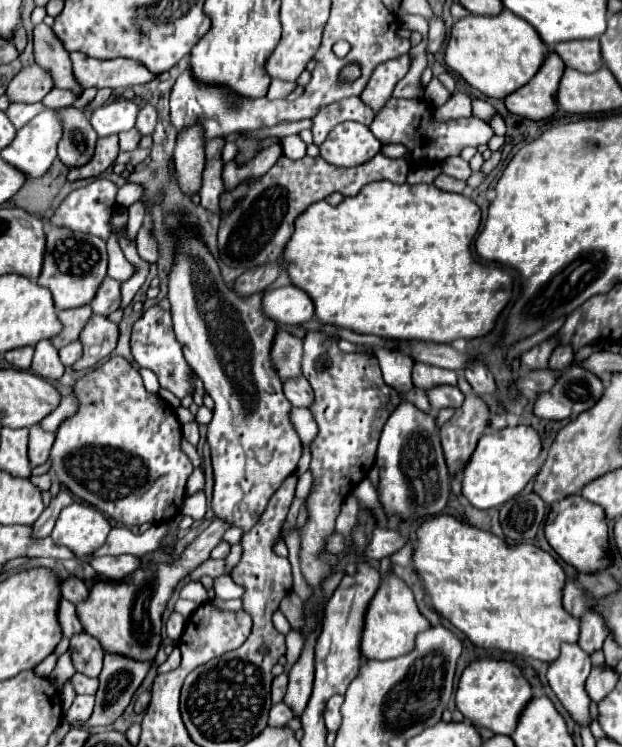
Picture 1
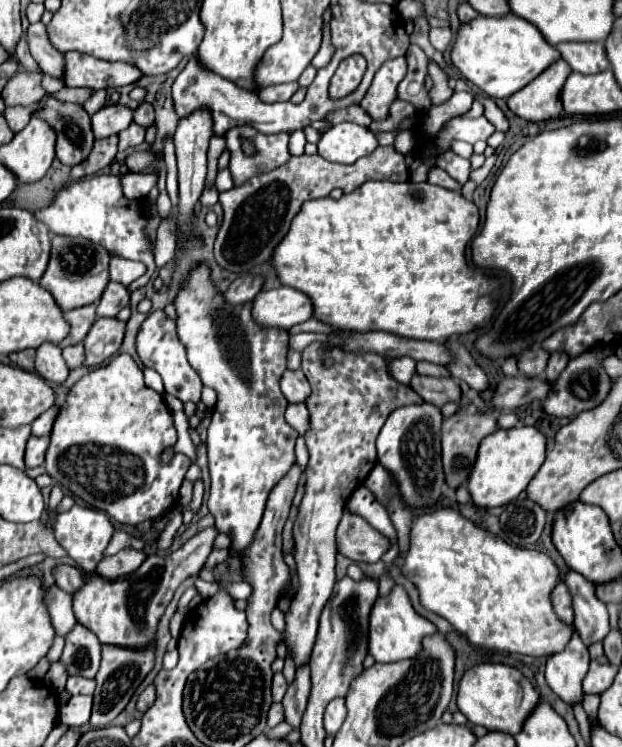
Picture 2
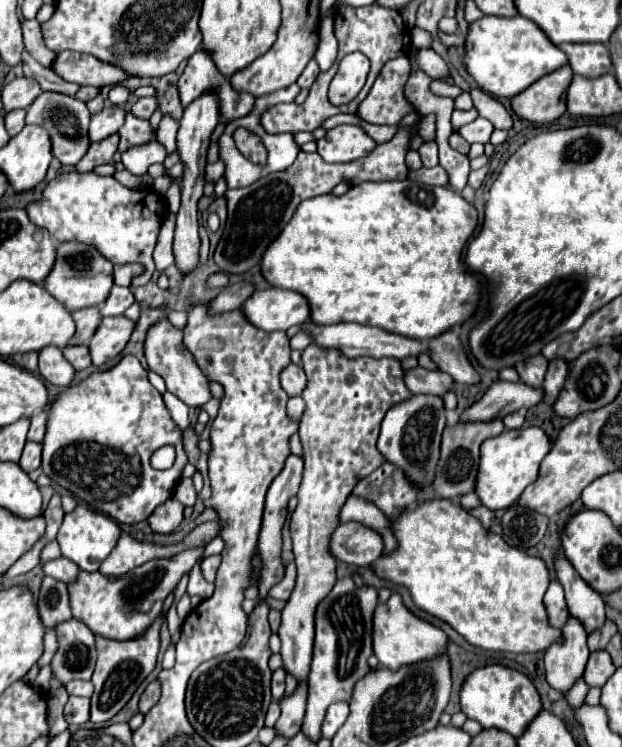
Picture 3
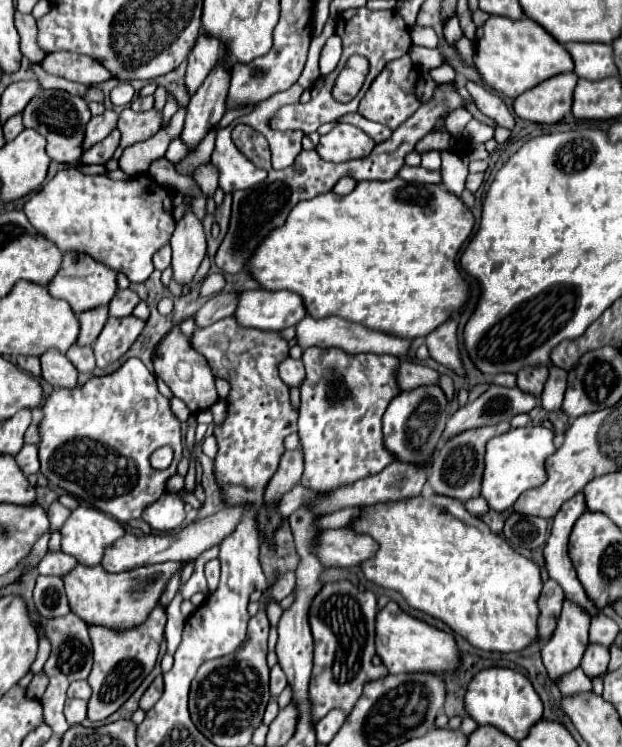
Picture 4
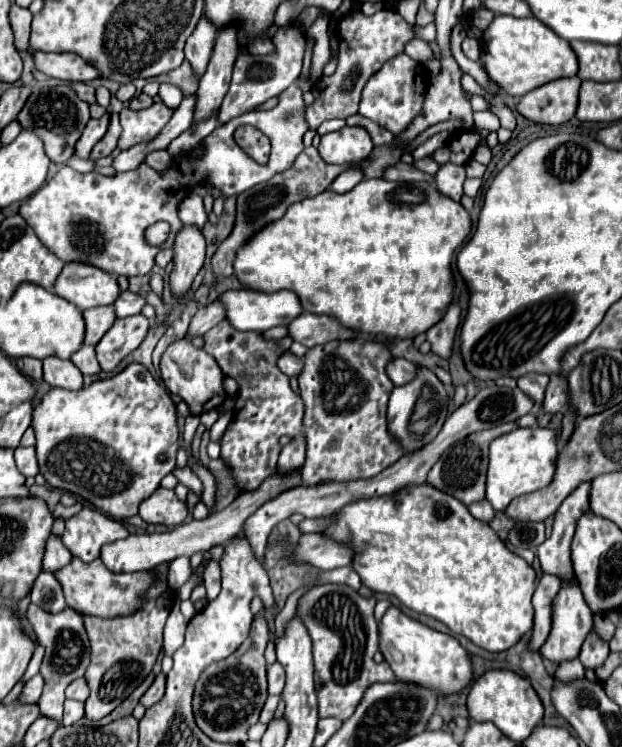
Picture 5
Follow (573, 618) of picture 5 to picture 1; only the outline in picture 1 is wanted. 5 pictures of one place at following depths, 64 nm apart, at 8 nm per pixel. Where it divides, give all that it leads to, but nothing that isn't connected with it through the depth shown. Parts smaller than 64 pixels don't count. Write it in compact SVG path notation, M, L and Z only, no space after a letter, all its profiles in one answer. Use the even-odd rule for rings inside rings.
M564 644L556 662L548 666L548 684L570 712L578 724L588 724L588 704L590 698L584 690L584 682L590 674L590 656L580 648L580 644Z

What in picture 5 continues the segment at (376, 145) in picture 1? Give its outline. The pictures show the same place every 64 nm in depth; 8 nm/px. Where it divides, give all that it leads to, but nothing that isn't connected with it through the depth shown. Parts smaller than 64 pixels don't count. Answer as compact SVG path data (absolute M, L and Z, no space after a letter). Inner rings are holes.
M344 126L342 130L324 134L318 152L328 164L350 164L368 158L372 148L374 144L364 128Z

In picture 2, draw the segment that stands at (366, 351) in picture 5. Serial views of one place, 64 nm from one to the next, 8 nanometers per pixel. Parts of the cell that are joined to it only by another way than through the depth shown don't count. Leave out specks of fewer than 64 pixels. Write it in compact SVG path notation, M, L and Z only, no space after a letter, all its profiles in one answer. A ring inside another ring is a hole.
M314 342L302 352L302 372L306 374L306 378L312 386L312 394L306 400L306 406L310 412L310 428L304 434L310 460L308 460L308 466L304 470L304 476L306 476L304 496L302 496L298 516L294 520L294 530L292 530L294 558L296 558L296 566L298 566L298 590L290 602L288 612L286 612L286 630L284 630L284 644L286 644L286 648L292 648L290 656L292 656L292 660L296 660L296 668L306 666L310 660L310 652L314 646L322 606L328 600L328 596L332 594L332 588L336 584L334 532L338 528L338 522L342 518L344 506L346 506L352 490L356 490L362 484L360 480L364 480L368 476L368 472L374 468L374 464L378 462L376 446L374 446L376 436L378 436L382 424L386 422L388 414L392 412L392 408L422 402L420 396L412 388L400 384L390 374L386 358L376 356L376 354L348 354L348 352L342 352L340 348L330 348L330 346L324 346L320 342Z

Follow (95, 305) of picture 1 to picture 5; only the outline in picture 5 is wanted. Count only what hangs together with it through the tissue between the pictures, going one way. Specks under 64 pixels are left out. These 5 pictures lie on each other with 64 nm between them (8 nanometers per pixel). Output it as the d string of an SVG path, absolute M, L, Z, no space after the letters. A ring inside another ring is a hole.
M130 290L122 292L118 296L118 300L114 302L114 308L116 308L116 316L118 318L128 318L128 316L134 316L134 314L140 314L142 308L144 308L146 300L140 296L140 294L134 294Z

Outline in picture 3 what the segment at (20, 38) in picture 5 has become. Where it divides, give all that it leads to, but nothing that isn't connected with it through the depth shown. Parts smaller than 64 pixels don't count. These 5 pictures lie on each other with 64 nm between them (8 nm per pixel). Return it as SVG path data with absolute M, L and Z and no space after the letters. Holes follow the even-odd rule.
M22 20L22 34L24 34L24 46L30 52L30 56L38 60L42 66L50 66L56 58L56 52L50 52L44 46L40 24L34 20Z

